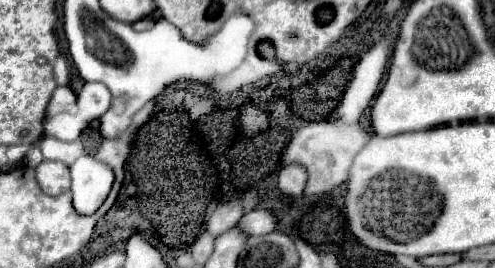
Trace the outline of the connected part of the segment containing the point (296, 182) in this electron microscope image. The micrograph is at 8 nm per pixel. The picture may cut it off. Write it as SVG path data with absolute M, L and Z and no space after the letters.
M287 166L287 170L279 172L279 190L289 198L299 198L303 194L303 186L307 182L307 172L303 166Z

